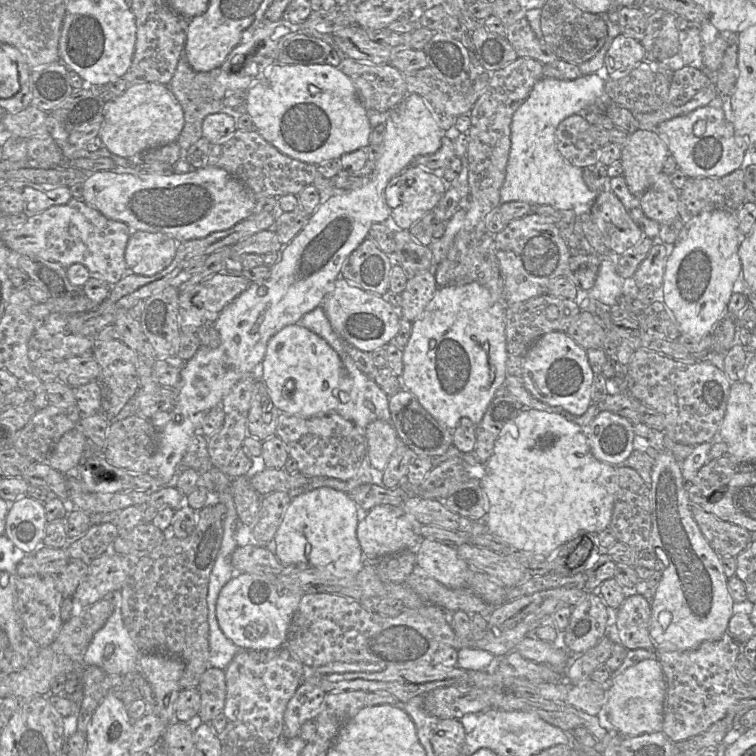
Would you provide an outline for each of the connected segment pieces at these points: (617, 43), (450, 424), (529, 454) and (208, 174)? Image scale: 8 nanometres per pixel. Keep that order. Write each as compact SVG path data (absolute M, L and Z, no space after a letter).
M620 33L613 39L604 59L609 79L624 76L644 58L645 50L641 42Z
M471 282L464 285L438 287L424 311L412 322L411 335L403 349L403 371L400 376L402 387L411 392L430 415L442 426L445 426L451 431L457 427L462 418L468 418L474 425L479 424L496 391L504 385L507 376L508 357L506 349L505 312L506 304L503 300L494 299L487 288L477 282Z
M523 408L501 430L479 478L487 501L487 531L512 549L547 559L579 531L598 534L610 525L617 494L616 467L597 460L583 429L557 412Z
M115 165L116 172L96 171L83 181L82 199L106 218L124 222L131 231L162 233L177 243L204 238L211 233L227 230L238 222L250 217L257 200L252 192L237 178L226 170L206 165L187 173L171 173L169 175L139 172L134 168Z

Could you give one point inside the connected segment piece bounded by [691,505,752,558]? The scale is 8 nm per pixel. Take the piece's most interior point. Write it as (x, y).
(727, 539)

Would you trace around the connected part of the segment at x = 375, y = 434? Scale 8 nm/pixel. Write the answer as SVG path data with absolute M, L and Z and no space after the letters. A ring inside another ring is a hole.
M374 420L366 427L364 435L369 464L381 474L398 446L397 432L391 422Z

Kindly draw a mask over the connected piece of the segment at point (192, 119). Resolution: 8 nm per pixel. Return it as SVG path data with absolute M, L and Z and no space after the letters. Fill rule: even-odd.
M184 52L180 56L169 89L183 110L184 126L177 140L180 147L179 159L187 160L189 148L202 137L202 124L206 116L224 110L222 100L212 96L213 75L209 72L196 72L189 65Z

